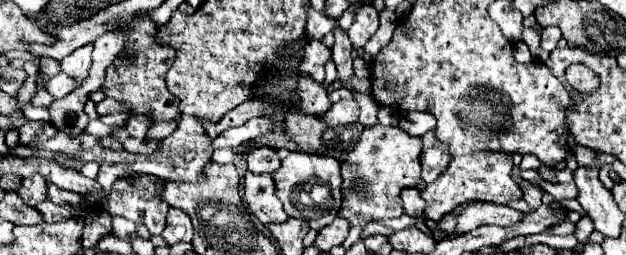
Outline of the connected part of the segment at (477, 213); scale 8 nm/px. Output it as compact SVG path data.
M475 203L465 213L461 213L459 223L455 227L457 233L473 231L479 225L517 225L525 219L523 211L517 211L509 205L495 205L495 203Z

